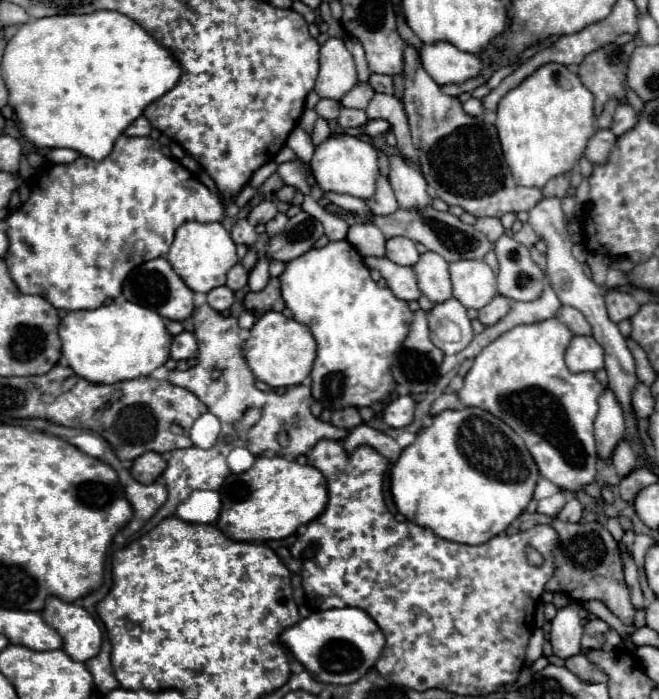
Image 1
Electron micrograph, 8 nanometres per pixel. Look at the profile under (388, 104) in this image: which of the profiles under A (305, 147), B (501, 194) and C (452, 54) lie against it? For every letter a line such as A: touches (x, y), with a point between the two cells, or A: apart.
A: apart
B: touches (410, 131)
C: apart

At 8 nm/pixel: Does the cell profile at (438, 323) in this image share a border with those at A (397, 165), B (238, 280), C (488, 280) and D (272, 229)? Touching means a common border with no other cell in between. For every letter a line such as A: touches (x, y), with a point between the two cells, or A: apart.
A: apart
B: apart
C: touches (460, 302)
D: apart

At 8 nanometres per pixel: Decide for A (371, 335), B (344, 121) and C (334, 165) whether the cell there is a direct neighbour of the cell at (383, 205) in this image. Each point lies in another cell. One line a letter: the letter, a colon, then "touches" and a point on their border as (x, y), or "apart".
A: apart
B: apart
C: touches (374, 186)

